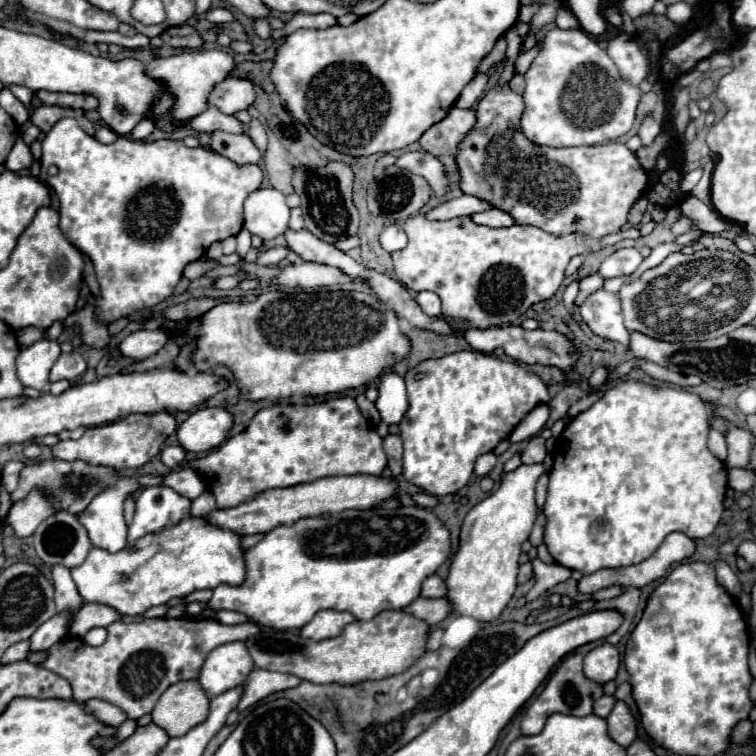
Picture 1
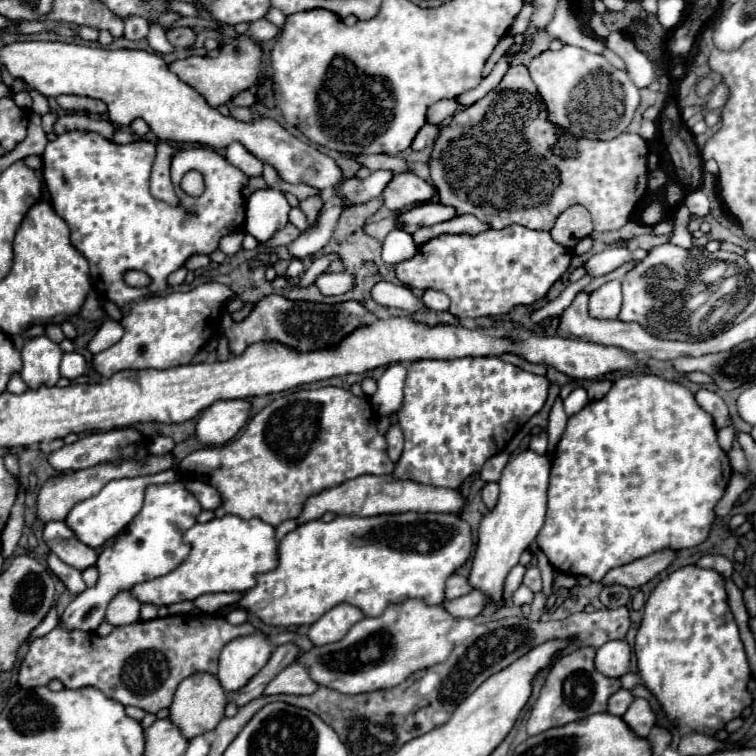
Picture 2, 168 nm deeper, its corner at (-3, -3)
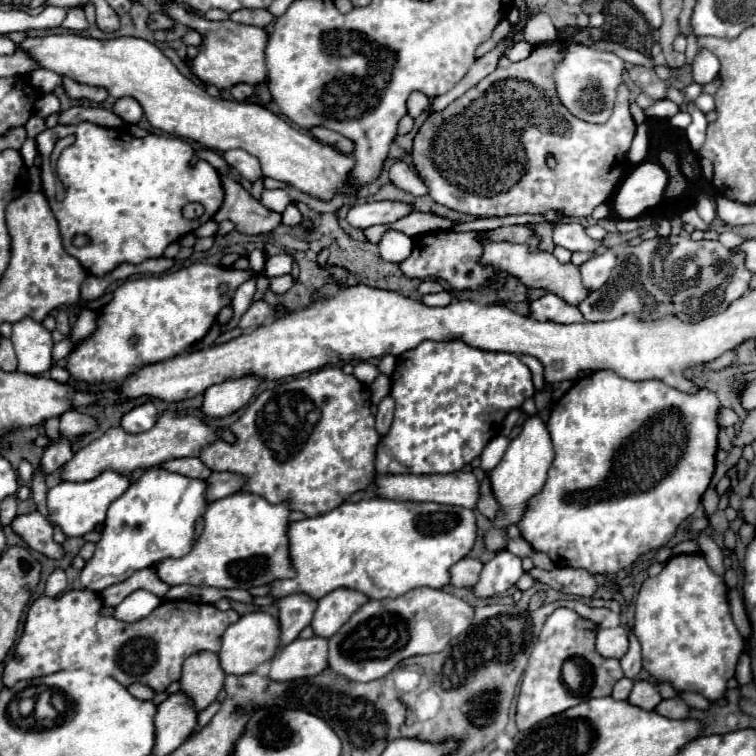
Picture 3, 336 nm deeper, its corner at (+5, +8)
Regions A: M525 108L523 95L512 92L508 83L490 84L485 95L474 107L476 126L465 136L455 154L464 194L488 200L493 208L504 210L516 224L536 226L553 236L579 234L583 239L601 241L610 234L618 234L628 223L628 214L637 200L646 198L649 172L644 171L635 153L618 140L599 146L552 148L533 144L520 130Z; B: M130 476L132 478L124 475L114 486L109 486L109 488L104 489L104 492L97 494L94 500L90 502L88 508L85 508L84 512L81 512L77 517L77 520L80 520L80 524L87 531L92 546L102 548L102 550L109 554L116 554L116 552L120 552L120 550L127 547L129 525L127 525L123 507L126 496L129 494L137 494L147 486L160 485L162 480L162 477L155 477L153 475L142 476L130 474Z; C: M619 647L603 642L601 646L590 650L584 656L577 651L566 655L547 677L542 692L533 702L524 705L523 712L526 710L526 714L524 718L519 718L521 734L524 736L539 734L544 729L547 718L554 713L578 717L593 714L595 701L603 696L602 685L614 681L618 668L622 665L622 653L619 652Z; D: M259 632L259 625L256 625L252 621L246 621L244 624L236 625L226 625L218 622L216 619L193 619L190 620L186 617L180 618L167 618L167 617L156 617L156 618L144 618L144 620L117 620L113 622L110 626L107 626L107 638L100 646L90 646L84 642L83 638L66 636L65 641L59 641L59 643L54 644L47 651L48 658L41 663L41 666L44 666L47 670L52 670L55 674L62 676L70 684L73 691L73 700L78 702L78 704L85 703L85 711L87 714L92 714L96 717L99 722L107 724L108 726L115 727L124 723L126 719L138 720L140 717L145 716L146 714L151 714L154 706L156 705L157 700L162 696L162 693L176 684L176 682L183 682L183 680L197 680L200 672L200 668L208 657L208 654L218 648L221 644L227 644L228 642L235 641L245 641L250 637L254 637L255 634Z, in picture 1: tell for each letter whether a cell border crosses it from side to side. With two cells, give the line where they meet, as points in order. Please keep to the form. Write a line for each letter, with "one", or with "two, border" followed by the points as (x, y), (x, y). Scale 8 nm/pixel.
A: one
B: one
C: two, border (583, 656), (583, 673), (601, 685)
D: two, border (86, 703), (90, 698), (104, 699), (117, 706), (127, 718)

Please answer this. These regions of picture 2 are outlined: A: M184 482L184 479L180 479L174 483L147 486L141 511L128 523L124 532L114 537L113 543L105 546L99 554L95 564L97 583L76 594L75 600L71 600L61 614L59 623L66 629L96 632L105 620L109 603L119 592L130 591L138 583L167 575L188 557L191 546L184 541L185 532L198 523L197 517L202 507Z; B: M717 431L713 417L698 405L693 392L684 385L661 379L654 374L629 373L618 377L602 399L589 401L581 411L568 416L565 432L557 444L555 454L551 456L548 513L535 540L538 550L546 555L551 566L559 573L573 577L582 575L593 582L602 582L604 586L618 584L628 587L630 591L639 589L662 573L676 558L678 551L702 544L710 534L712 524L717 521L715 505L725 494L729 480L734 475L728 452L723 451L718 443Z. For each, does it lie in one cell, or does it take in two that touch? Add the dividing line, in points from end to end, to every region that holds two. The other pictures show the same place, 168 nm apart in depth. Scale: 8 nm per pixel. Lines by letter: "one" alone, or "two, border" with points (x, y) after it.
A: one
B: two, border (676, 552), (664, 548), (636, 558), (611, 568), (603, 576), (602, 581)

